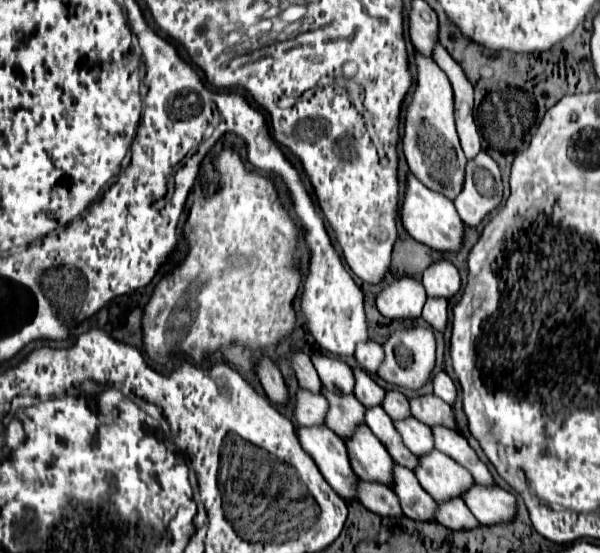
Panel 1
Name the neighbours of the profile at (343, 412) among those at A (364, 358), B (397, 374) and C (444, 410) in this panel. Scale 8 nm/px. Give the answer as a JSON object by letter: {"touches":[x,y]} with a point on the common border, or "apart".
{"A":"apart","B":"apart","C":"apart"}

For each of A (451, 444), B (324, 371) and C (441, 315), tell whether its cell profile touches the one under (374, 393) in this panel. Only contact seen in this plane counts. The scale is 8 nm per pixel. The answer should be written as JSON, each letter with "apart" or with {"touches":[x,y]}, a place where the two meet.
{"A":"apart","B":{"touches":[354,380]},"C":"apart"}

